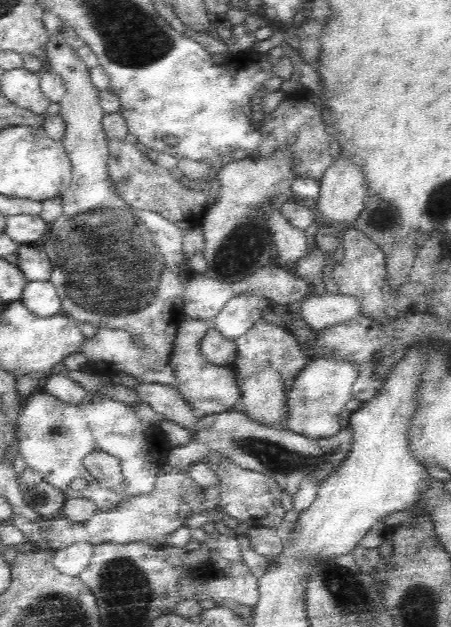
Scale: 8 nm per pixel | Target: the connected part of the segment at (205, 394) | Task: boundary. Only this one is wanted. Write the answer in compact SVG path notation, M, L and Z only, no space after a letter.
M185 316L179 323L174 338L174 349L170 356L169 366L175 369L175 385L183 396L202 415L219 414L223 411L238 408L242 393L237 376L231 367L217 366L208 363L202 355L200 343L207 335L207 321Z

